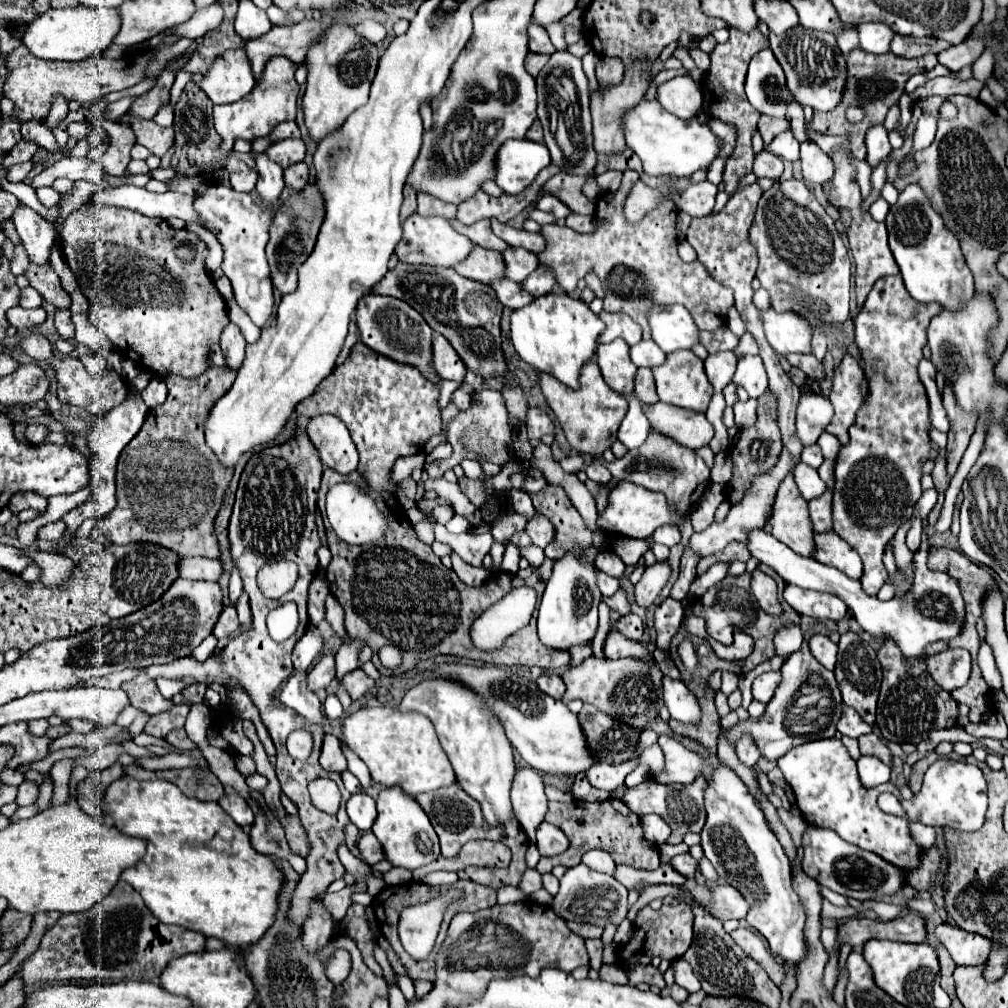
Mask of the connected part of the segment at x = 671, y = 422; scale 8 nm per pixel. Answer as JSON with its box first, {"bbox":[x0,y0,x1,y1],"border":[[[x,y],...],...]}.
{"bbox":[643,401,713,449],"border":[[[661,401],[655,405],[643,405],[643,411],[655,431],[671,435],[671,439],[683,443],[685,447],[701,449],[713,439],[713,425],[705,419],[705,413],[683,411]]]}

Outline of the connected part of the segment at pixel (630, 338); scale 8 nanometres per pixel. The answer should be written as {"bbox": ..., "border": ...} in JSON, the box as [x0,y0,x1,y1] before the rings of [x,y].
{"bbox":[599,311,641,345],"border":[[[601,311],[599,319],[607,325],[603,335],[599,337],[599,343],[611,343],[617,337],[625,339],[629,345],[635,345],[635,343],[641,341],[641,327],[639,327],[639,323],[635,323],[625,313],[607,313],[607,311]]]}

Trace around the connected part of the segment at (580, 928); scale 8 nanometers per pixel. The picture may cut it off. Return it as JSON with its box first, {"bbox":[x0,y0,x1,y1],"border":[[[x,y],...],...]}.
{"bbox":[567,921,603,939],"border":[[[567,921],[567,927],[575,933],[575,935],[579,935],[579,937],[583,937],[583,939],[591,939],[591,937],[601,937],[601,933],[603,933],[603,929],[601,927],[591,927],[591,925],[587,925],[587,923],[575,923],[575,921]]]}

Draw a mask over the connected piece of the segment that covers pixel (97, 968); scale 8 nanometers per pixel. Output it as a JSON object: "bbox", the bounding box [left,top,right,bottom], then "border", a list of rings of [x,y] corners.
{"bbox":[21,881,205,985],"border":[[[119,881],[113,891],[107,895],[107,899],[99,901],[99,905],[81,911],[81,913],[69,913],[61,915],[57,923],[47,929],[47,933],[41,939],[39,949],[21,963],[21,977],[29,985],[37,985],[41,981],[71,981],[71,979],[141,979],[149,981],[153,977],[159,977],[161,971],[167,967],[169,961],[183,957],[187,953],[203,951],[205,937],[201,933],[183,929],[179,925],[165,925],[161,923],[151,911],[145,907],[139,893],[125,881]]]}

